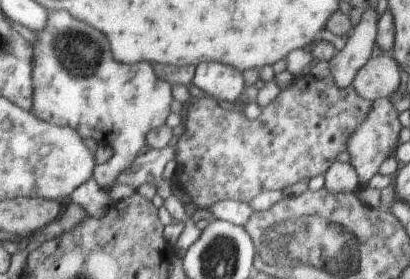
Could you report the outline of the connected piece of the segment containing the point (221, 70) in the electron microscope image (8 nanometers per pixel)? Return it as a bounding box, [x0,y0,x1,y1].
[192,62,245,102]

